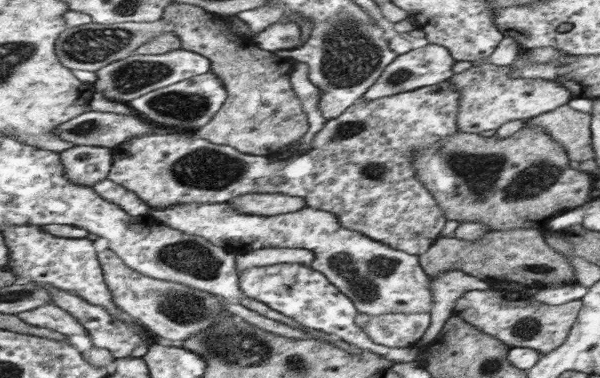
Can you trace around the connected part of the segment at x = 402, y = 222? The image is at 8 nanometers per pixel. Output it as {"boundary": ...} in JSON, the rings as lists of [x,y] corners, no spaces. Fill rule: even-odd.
{"boundary":[[[447,81],[440,82],[438,85],[424,86],[423,89],[416,89],[410,92],[404,92],[393,96],[388,96],[374,100],[358,100],[350,106],[350,108],[344,110],[343,114],[332,120],[328,120],[322,130],[318,130],[316,134],[310,139],[310,142],[306,145],[303,144],[300,147],[300,154],[296,156],[290,155],[289,157],[278,160],[264,155],[251,155],[244,154],[242,151],[236,150],[236,147],[228,145],[217,145],[209,140],[200,138],[190,133],[176,132],[176,134],[168,134],[165,132],[155,132],[150,134],[142,134],[140,138],[138,136],[130,139],[128,142],[124,142],[119,147],[114,149],[114,165],[111,168],[111,173],[108,175],[108,179],[112,179],[114,182],[121,184],[124,188],[128,188],[131,192],[134,192],[139,196],[143,202],[149,204],[150,207],[166,208],[179,204],[190,203],[228,203],[236,197],[242,197],[244,194],[255,193],[277,193],[287,196],[300,196],[300,198],[308,198],[304,200],[308,202],[308,206],[317,210],[330,212],[336,215],[339,219],[340,225],[344,226],[348,230],[358,231],[360,234],[366,235],[368,238],[376,239],[381,243],[393,247],[396,250],[404,251],[411,255],[419,255],[427,252],[429,247],[434,244],[437,239],[438,232],[442,230],[444,222],[446,222],[446,215],[441,207],[436,202],[431,192],[428,192],[427,188],[424,188],[422,182],[415,177],[415,170],[411,165],[411,156],[414,151],[425,149],[432,146],[444,137],[451,136],[452,133],[459,131],[459,113],[458,113],[458,91],[452,83]]]}

